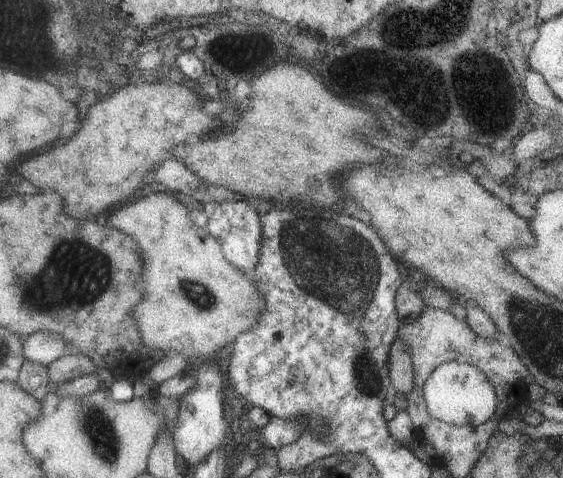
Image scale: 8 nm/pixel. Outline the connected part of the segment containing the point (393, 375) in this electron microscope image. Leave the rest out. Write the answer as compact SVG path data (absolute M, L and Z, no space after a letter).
M398 338L391 344L388 355L388 378L395 393L407 396L413 387L412 365L406 345Z

